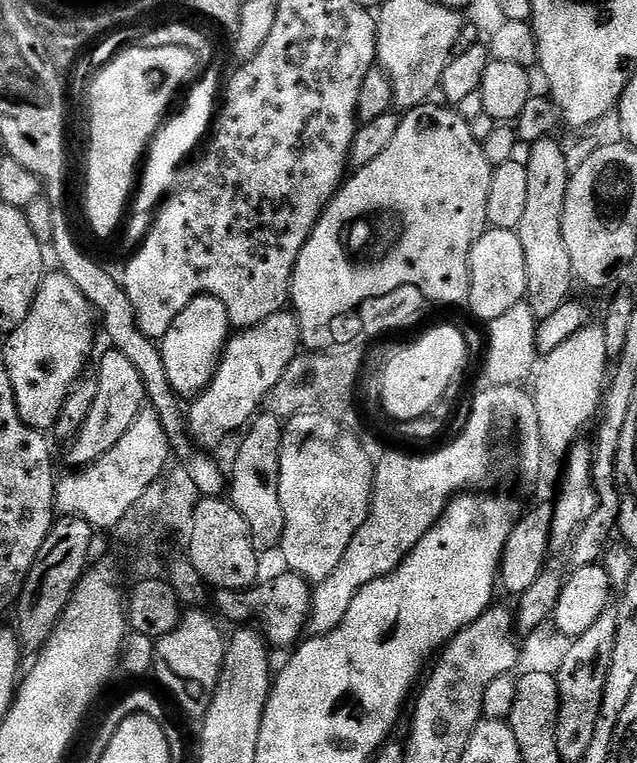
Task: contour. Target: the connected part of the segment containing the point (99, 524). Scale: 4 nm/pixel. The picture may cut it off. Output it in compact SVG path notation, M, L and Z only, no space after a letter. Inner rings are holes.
M151 408L141 409L139 418L131 424L130 430L118 440L113 449L77 471L80 473L61 477L57 481L55 511L66 518L77 516L87 521L93 529L112 530L146 488L161 479L170 455L170 446L159 416Z

